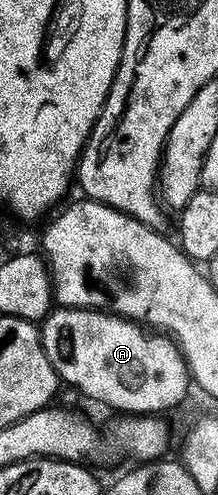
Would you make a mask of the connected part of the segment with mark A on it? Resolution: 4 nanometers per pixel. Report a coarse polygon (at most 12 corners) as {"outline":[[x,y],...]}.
{"outline":[[103,310],[39,325],[61,381],[124,414],[178,405],[176,343]]}

